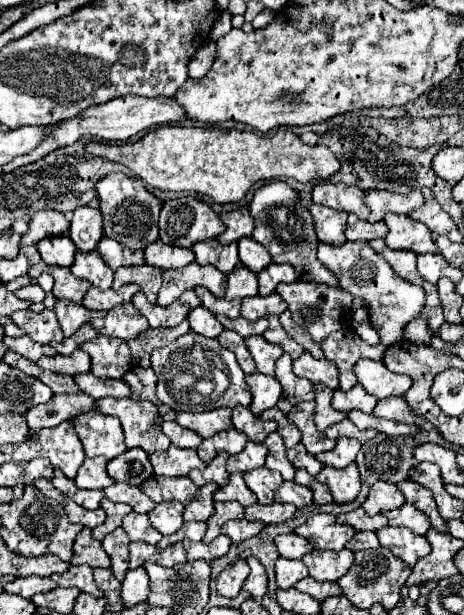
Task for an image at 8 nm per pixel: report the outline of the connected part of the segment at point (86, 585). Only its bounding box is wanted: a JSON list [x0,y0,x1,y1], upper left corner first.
[51,566,101,596]

